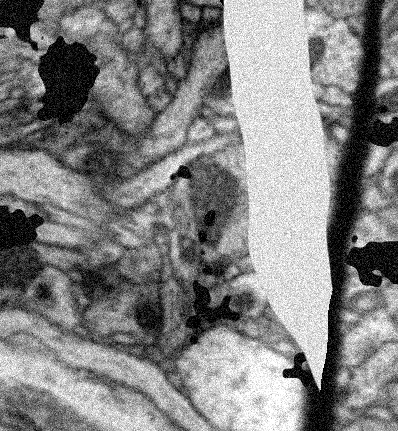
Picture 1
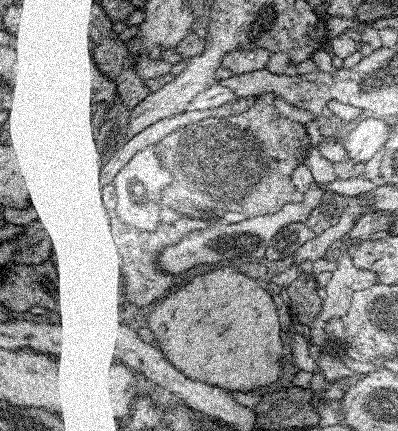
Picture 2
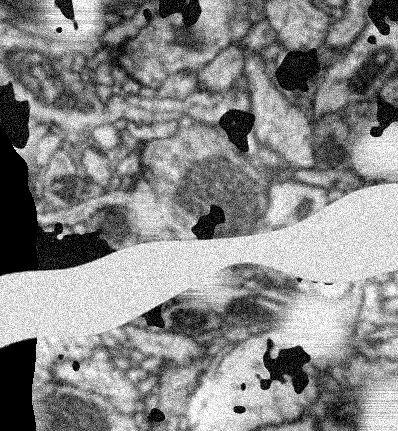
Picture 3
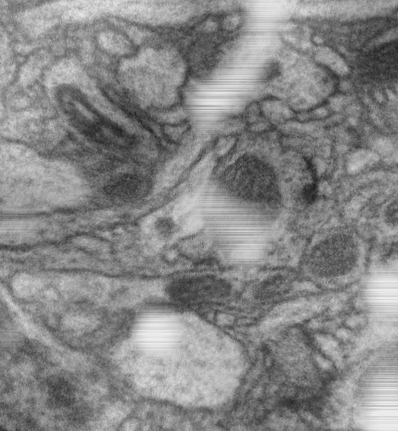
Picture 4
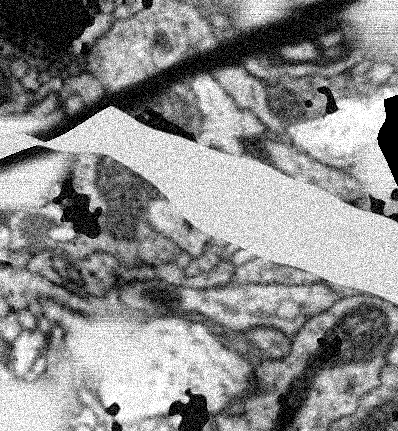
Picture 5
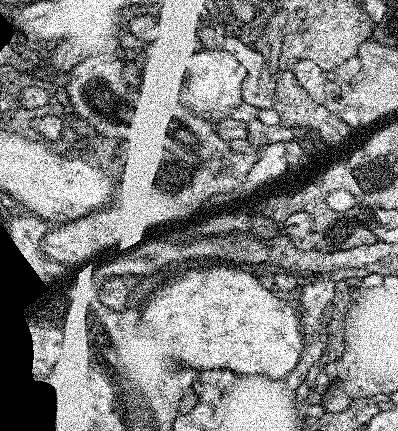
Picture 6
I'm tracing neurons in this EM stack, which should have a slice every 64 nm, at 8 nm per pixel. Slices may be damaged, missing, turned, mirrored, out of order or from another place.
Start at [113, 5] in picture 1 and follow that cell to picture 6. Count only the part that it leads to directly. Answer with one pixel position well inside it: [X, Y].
[148, 29]

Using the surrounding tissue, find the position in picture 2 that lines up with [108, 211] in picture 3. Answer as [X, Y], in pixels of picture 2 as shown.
[337, 195]

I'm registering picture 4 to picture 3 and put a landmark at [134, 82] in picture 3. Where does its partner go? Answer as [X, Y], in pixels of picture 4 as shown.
[320, 106]

